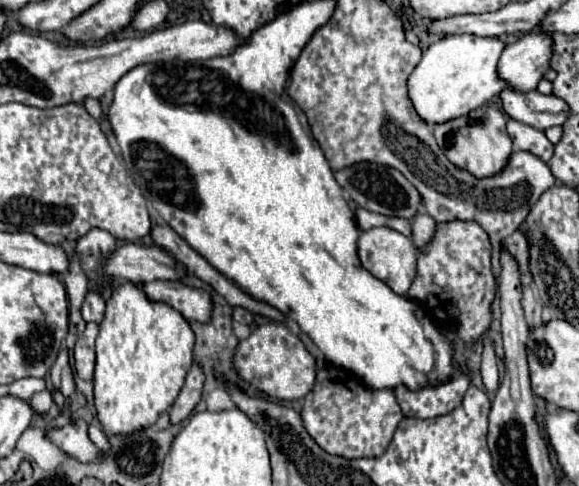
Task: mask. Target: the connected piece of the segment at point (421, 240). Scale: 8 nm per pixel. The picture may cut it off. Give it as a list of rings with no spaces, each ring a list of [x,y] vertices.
[[[418,212],[414,216],[414,222],[412,222],[412,240],[416,246],[426,246],[430,242],[430,238],[434,236],[434,226],[436,222],[432,220],[432,216],[424,214],[424,212]]]

